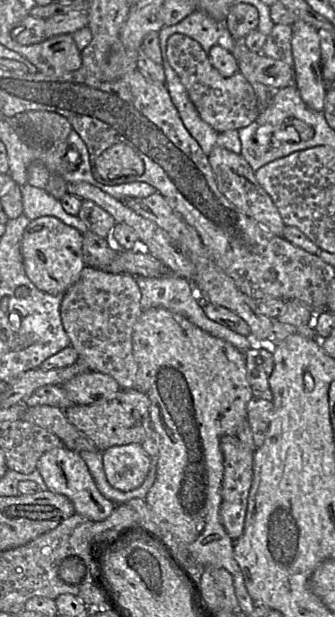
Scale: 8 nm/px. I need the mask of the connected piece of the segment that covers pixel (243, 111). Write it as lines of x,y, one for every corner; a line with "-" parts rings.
174,34
167,40
166,58
200,117
216,131
239,131
258,118
258,102
251,84
239,72
228,78
223,77
211,65
208,54
198,42
184,35

